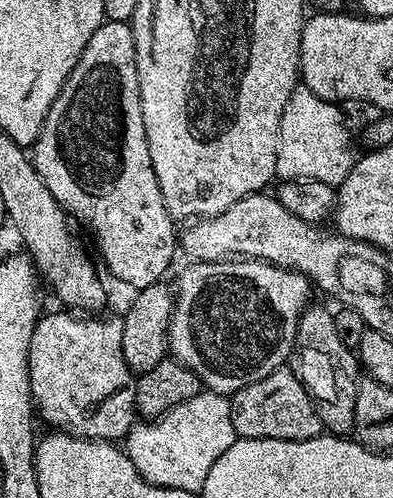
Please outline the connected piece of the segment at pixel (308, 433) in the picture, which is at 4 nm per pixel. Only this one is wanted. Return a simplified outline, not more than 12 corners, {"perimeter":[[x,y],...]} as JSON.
{"perimeter":[[287,367],[233,392],[246,440],[309,440],[325,431]]}

